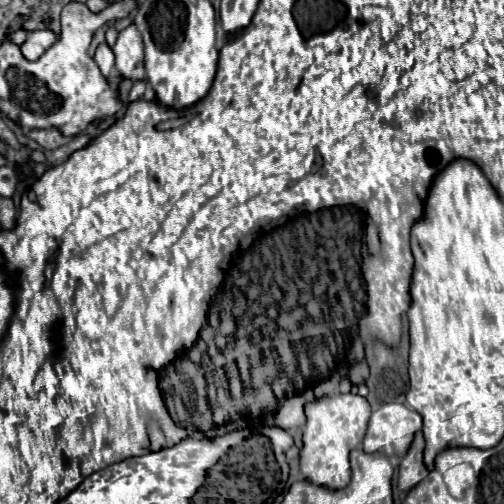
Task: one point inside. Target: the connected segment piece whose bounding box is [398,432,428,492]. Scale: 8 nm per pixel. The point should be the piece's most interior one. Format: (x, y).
(412, 470)

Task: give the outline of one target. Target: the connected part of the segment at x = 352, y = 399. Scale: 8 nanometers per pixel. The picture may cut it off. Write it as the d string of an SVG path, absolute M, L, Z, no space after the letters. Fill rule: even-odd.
M336 394L306 404L306 426L304 426L304 446L300 452L300 470L304 480L320 484L328 490L342 490L350 484L350 452L358 448L364 440L370 404L358 394Z

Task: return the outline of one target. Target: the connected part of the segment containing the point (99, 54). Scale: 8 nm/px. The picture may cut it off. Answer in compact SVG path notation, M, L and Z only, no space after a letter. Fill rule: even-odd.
M106 42L100 44L100 48L96 50L94 60L96 60L96 64L98 64L102 76L104 76L104 78L110 78L112 68L114 68L114 52L112 52L112 48L106 46Z

